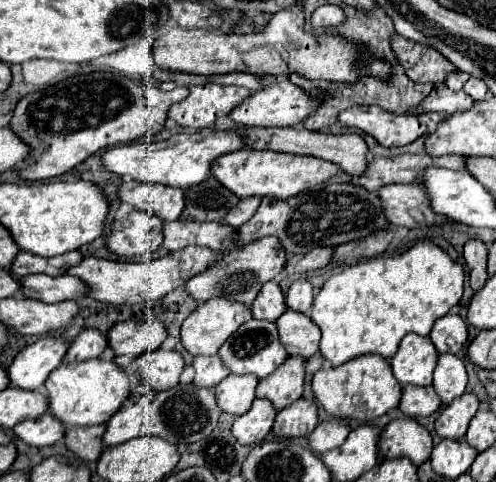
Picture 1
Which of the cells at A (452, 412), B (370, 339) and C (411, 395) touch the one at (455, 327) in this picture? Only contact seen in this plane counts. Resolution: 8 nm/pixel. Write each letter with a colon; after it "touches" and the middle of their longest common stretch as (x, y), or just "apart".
A: apart
B: touches (438, 318)
C: apart

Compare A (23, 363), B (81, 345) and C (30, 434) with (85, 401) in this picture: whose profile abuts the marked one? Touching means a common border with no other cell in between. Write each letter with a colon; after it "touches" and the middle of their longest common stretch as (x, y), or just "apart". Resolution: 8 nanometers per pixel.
A: touches (49, 374)
B: touches (79, 361)
C: touches (56, 418)

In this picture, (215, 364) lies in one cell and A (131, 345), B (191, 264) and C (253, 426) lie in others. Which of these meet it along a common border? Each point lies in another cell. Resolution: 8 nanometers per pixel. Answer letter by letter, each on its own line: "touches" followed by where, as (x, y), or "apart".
A: apart
B: apart
C: apart

